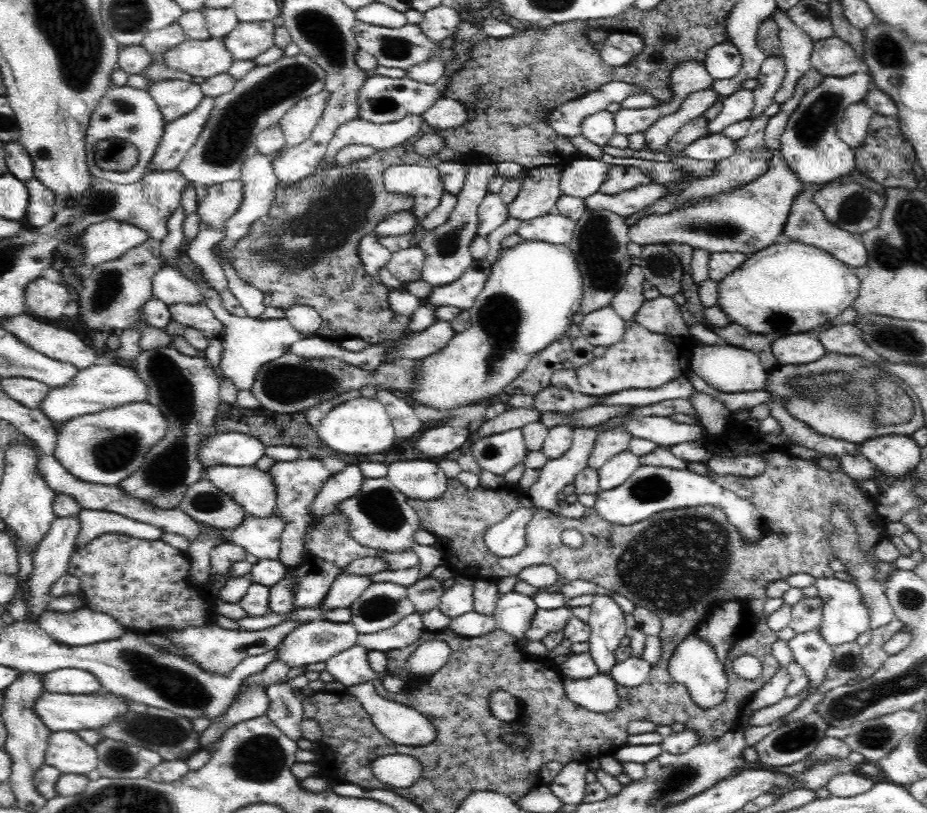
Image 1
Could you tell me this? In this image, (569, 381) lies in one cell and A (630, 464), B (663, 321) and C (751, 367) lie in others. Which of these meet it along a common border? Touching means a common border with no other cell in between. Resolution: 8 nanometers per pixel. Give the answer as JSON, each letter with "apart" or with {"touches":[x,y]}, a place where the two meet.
{"A":"apart","B":{"touches":[659,333]},"C":{"touches":[690,356]}}

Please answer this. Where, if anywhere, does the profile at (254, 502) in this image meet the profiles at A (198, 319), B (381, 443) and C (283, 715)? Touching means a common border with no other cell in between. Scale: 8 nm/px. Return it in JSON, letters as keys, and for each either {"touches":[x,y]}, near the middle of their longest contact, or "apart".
{"A":"apart","B":"apart","C":"apart"}

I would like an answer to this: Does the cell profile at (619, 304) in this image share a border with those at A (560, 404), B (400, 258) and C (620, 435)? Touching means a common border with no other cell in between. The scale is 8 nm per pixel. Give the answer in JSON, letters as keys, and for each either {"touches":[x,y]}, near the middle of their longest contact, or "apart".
{"A":"apart","B":"apart","C":"apart"}

